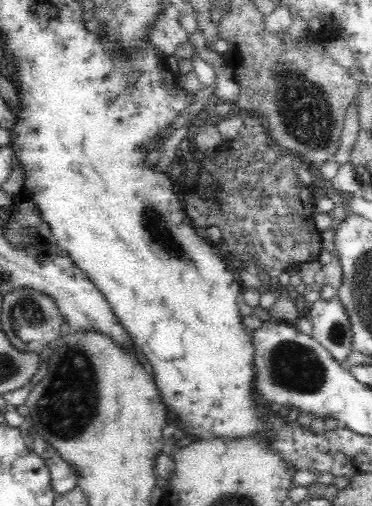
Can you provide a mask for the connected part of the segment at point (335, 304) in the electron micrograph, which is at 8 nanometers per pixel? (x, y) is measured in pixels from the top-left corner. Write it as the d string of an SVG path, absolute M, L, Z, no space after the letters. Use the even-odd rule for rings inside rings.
M336 294L332 300L318 300L311 309L313 338L320 342L332 359L338 363L346 361L353 344L351 321L344 304Z

